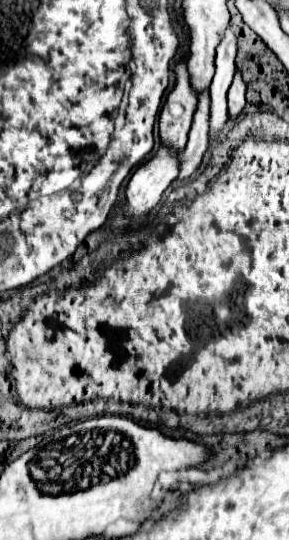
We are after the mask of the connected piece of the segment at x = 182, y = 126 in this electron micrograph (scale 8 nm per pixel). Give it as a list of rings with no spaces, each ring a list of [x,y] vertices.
[[[185,62],[177,64],[175,74],[177,74],[177,84],[167,96],[167,102],[159,116],[159,136],[165,146],[171,146],[171,150],[181,152],[185,148],[193,112],[197,108],[197,98],[195,94],[191,94]]]

